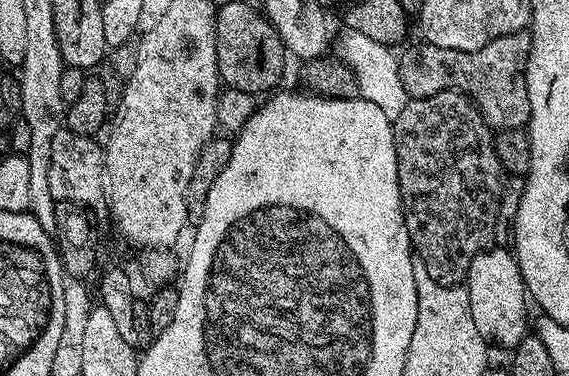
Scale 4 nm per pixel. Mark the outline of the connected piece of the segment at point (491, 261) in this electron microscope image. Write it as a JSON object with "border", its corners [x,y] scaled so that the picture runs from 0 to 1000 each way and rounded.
{"border":[[[868,657],[856,673],[840,676],[828,694],[819,766],[826,785],[826,827],[844,891],[861,918],[889,928],[905,926],[926,888],[924,806],[926,761],[902,670],[886,657]]]}

